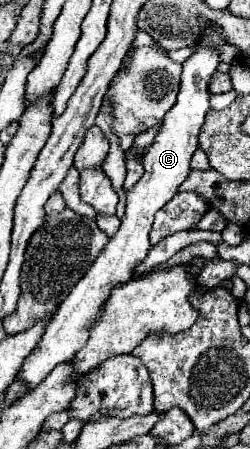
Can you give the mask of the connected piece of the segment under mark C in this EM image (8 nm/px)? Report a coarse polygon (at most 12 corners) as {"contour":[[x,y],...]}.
{"contour":[[200,18],[176,104],[120,230],[16,374],[26,394],[72,360],[146,258],[154,214],[190,172],[226,36]]}

